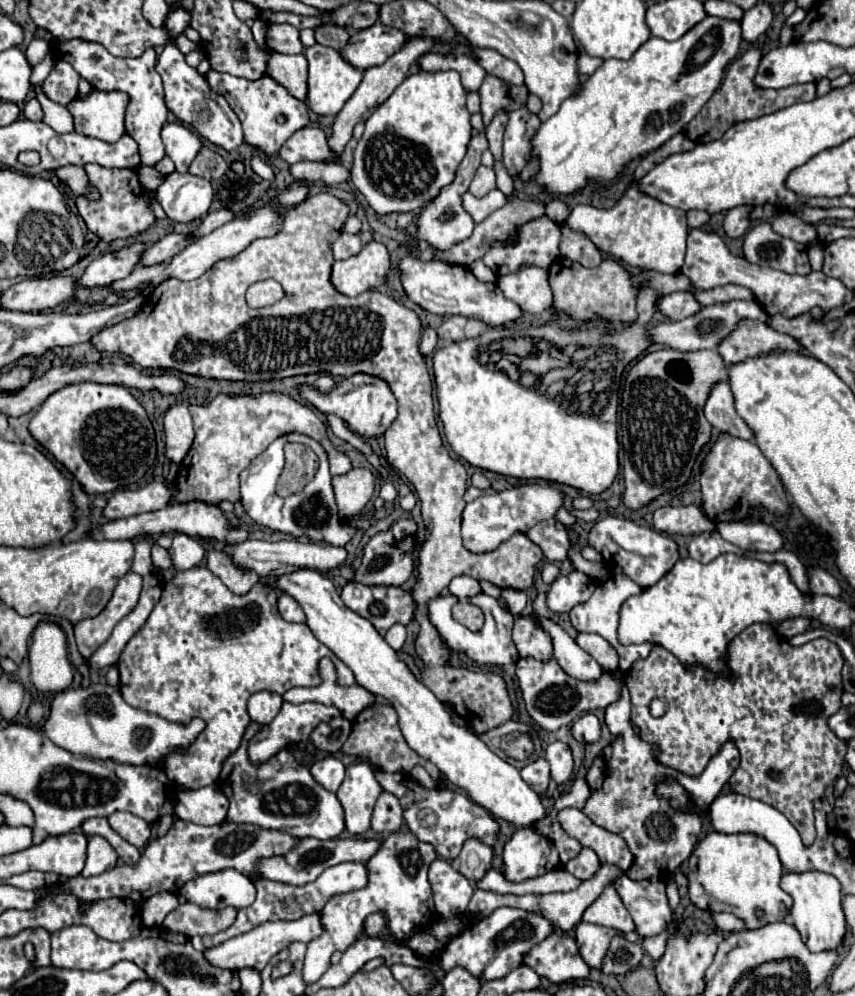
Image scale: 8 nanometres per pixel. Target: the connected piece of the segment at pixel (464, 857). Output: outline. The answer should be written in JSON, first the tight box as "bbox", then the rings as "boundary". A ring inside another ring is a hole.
{"bbox":[452,838,494,880],"boundary":[[[468,838],[462,846],[462,852],[456,860],[452,860],[452,868],[464,874],[468,880],[480,880],[492,868],[494,852],[488,844],[482,844],[478,838]]]}

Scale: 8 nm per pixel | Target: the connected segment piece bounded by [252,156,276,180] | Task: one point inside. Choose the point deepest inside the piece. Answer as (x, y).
(260, 167)

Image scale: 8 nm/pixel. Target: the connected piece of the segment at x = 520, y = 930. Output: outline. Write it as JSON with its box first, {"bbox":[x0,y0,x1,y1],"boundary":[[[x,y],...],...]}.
{"bbox":[436,906,554,980],"boundary":[[[500,906],[488,918],[482,918],[466,926],[458,936],[454,936],[440,952],[436,964],[442,972],[450,972],[452,968],[462,966],[478,980],[504,978],[510,970],[522,964],[522,958],[526,950],[530,950],[530,946],[542,942],[542,938],[548,938],[552,932],[554,924],[546,920],[542,914]]]}

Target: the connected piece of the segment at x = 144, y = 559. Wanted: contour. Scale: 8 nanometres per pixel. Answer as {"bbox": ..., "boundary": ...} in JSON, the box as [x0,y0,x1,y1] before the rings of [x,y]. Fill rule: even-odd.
{"bbox":[132,540,154,576],"boundary":[[[146,540],[136,542],[136,554],[134,554],[134,564],[132,570],[140,576],[146,576],[154,570],[154,564],[150,560],[150,544]]]}

